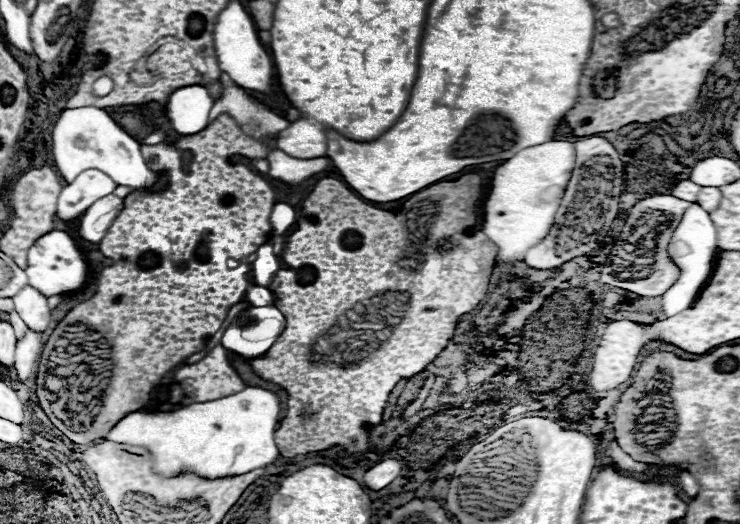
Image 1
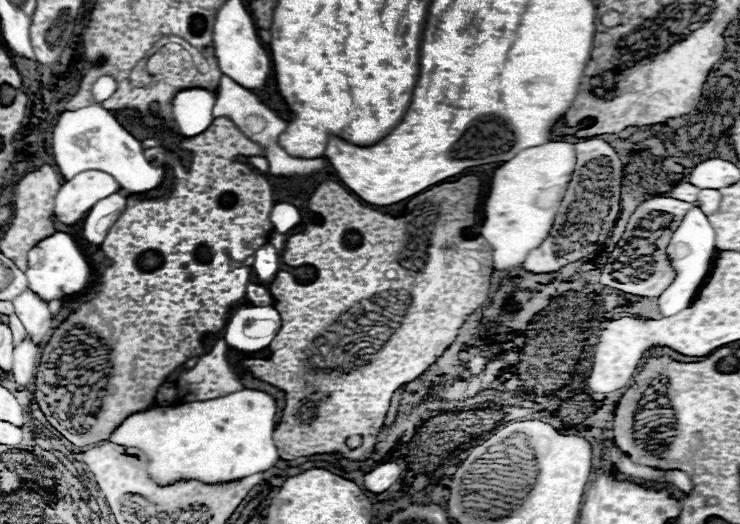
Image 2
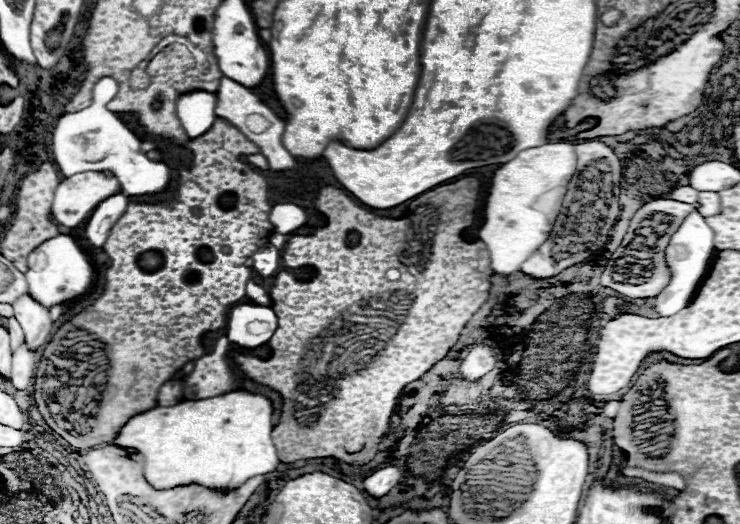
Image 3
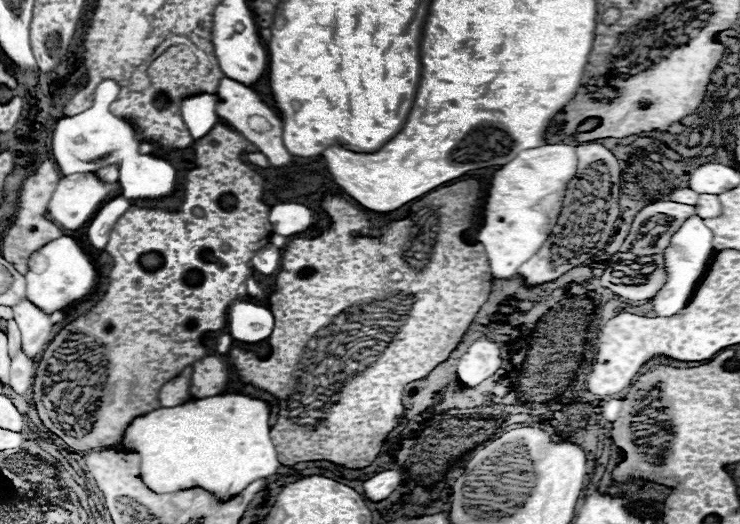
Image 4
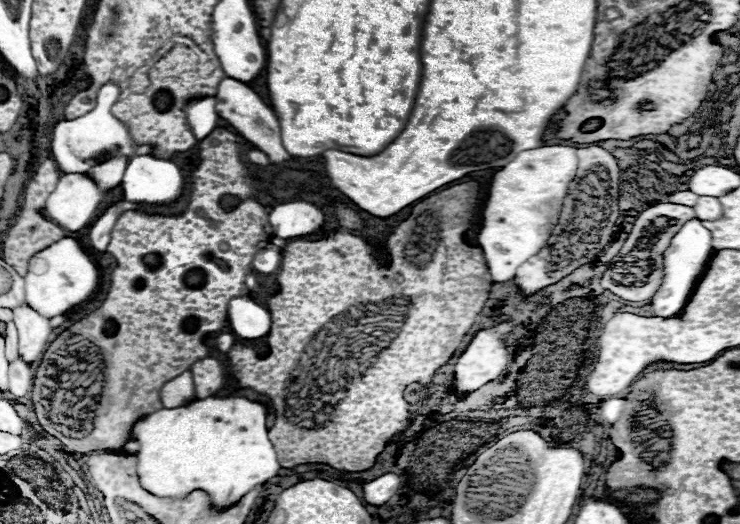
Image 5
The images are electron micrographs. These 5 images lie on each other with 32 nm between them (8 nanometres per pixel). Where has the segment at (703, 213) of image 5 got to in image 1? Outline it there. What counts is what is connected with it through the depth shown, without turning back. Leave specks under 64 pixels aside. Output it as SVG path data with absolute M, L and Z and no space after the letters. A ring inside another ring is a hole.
M702 188L696 202L698 202L708 214L712 214L712 212L718 208L720 198L722 198L722 194L720 194L718 188Z

